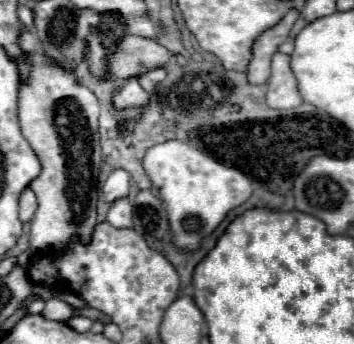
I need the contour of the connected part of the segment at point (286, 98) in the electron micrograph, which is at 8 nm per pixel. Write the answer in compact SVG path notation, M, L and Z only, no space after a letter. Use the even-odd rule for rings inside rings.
M277 52L271 62L271 78L267 82L267 104L271 108L295 108L303 104L297 80L291 70L291 56Z

